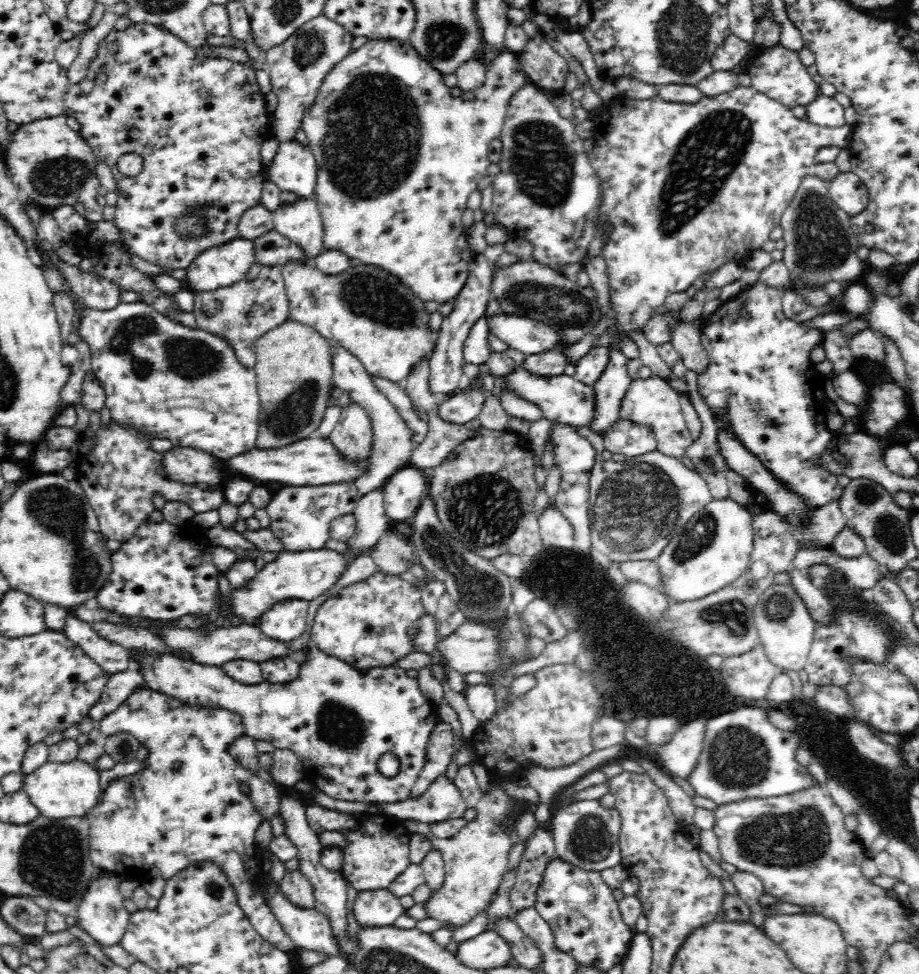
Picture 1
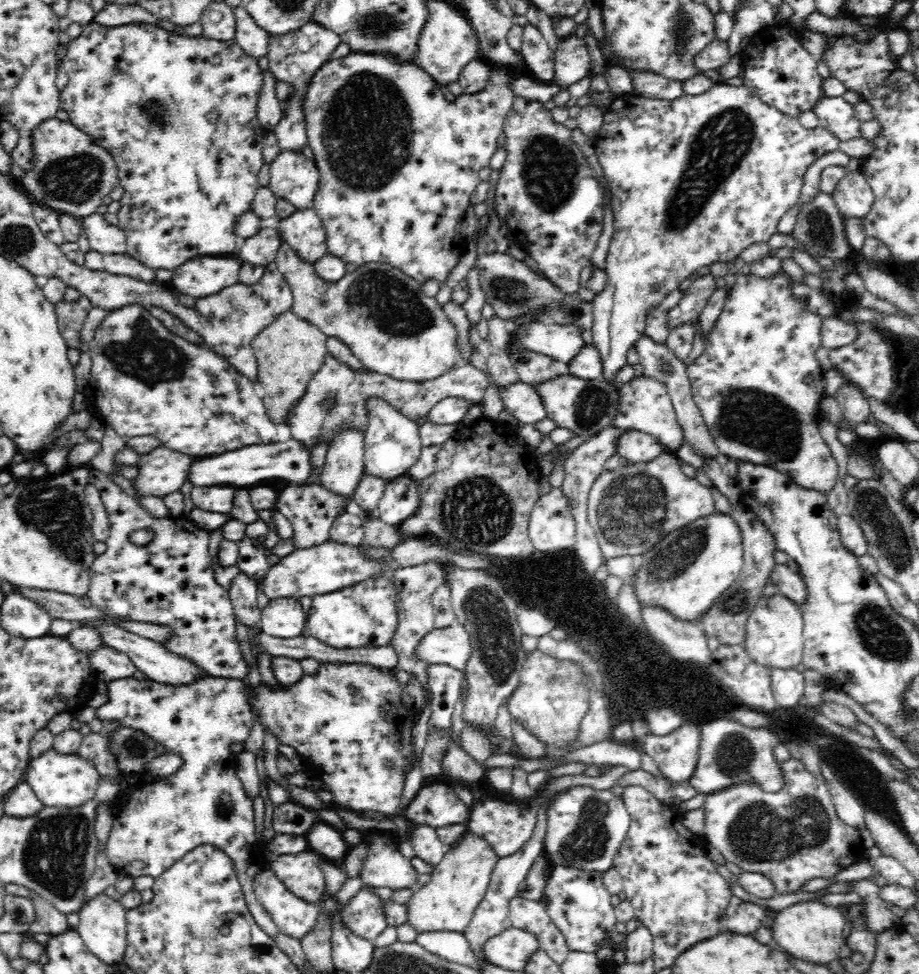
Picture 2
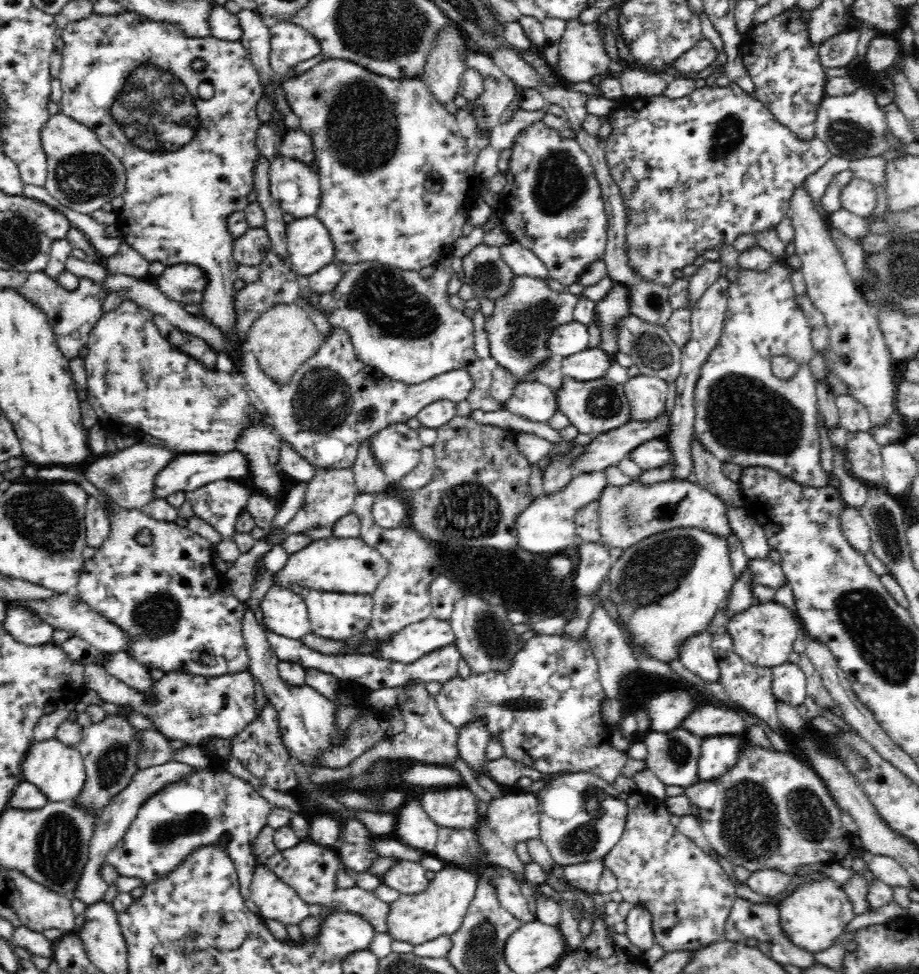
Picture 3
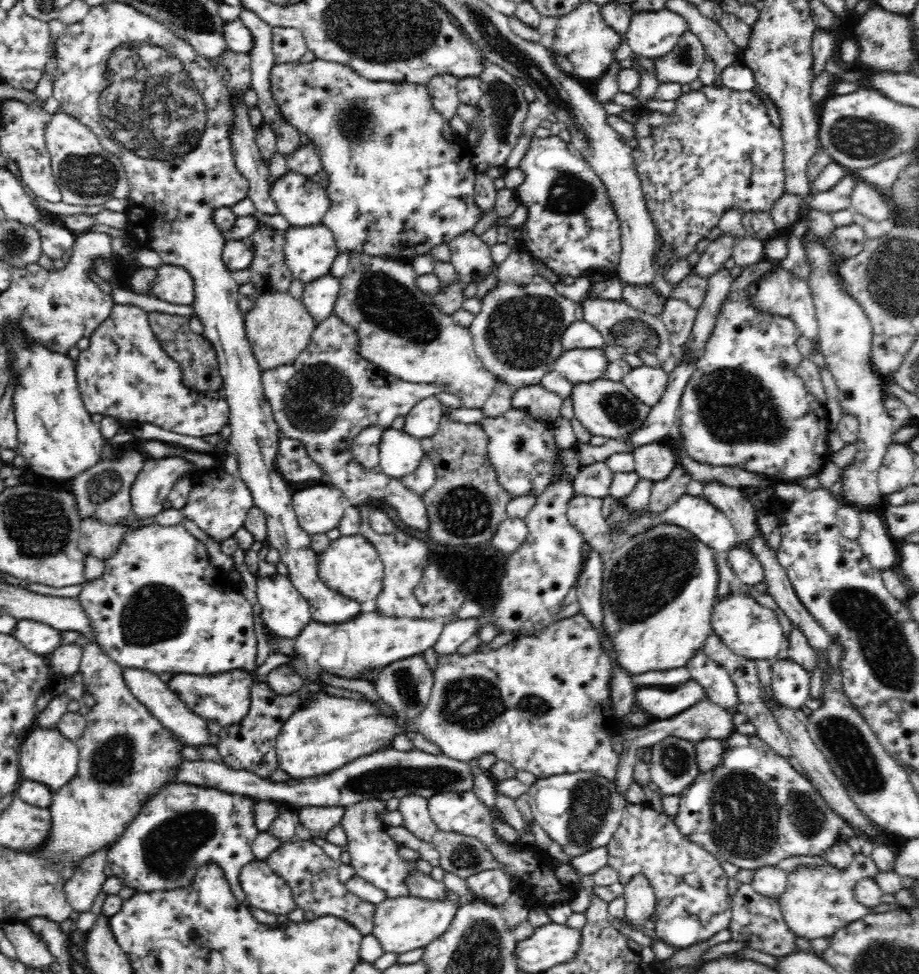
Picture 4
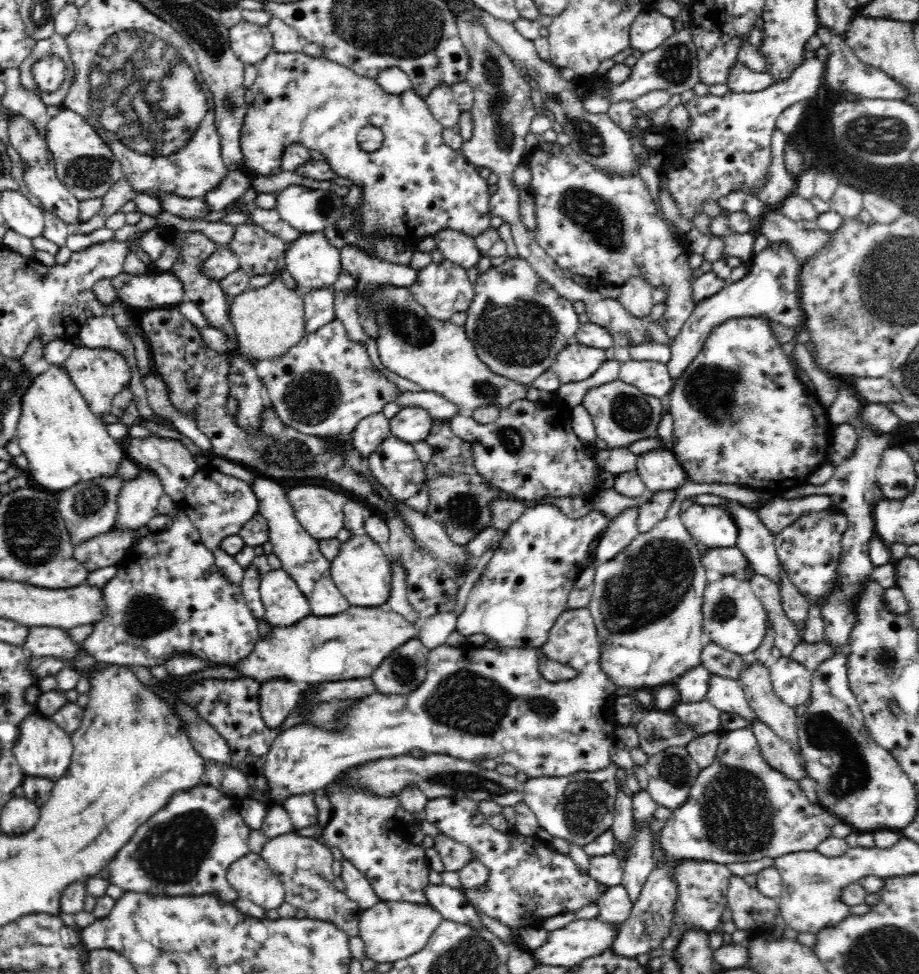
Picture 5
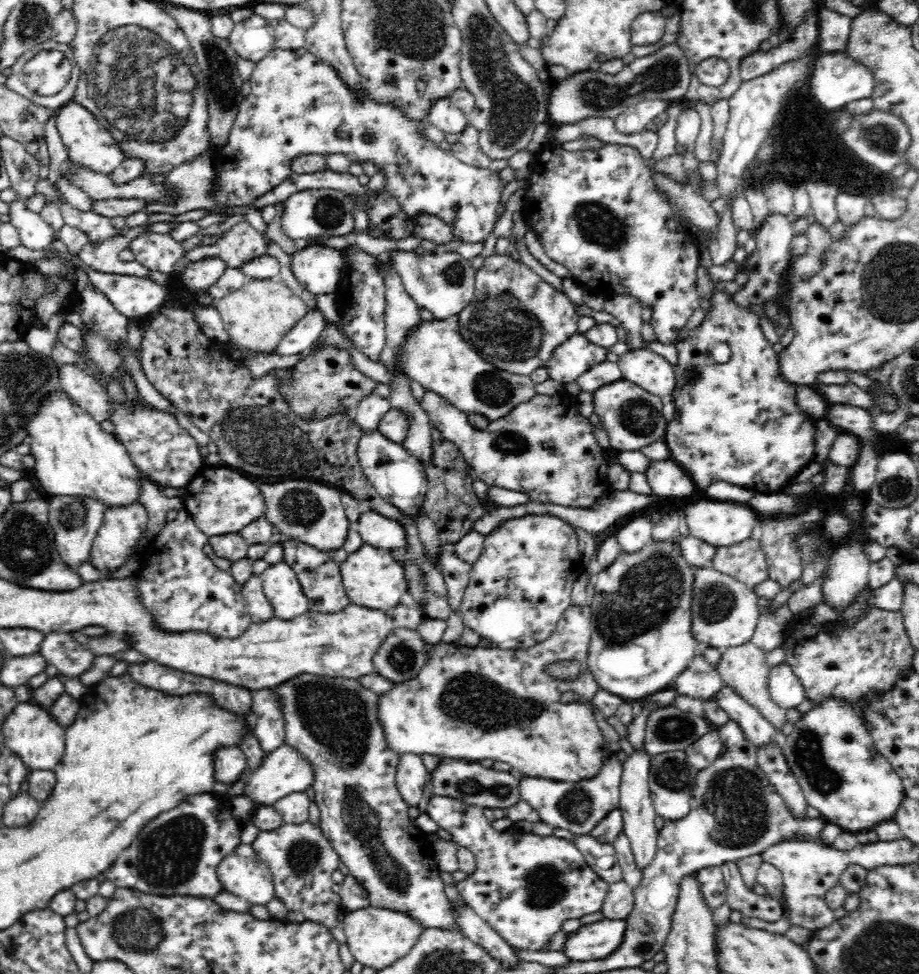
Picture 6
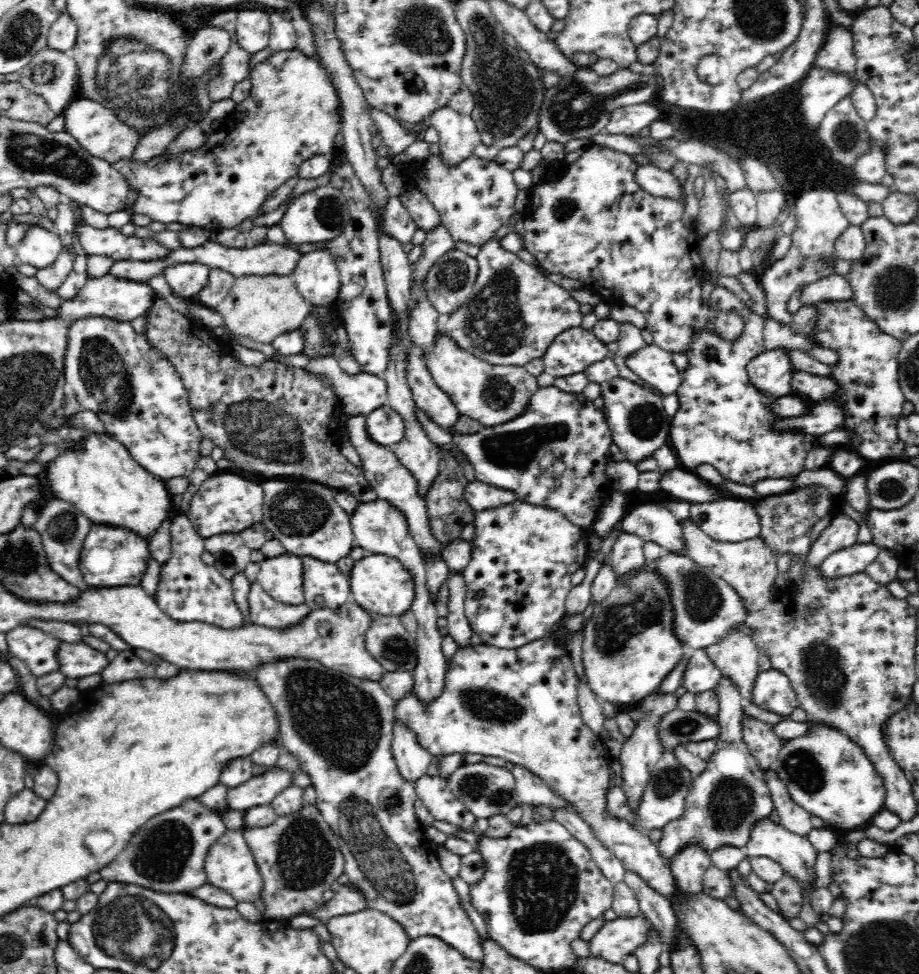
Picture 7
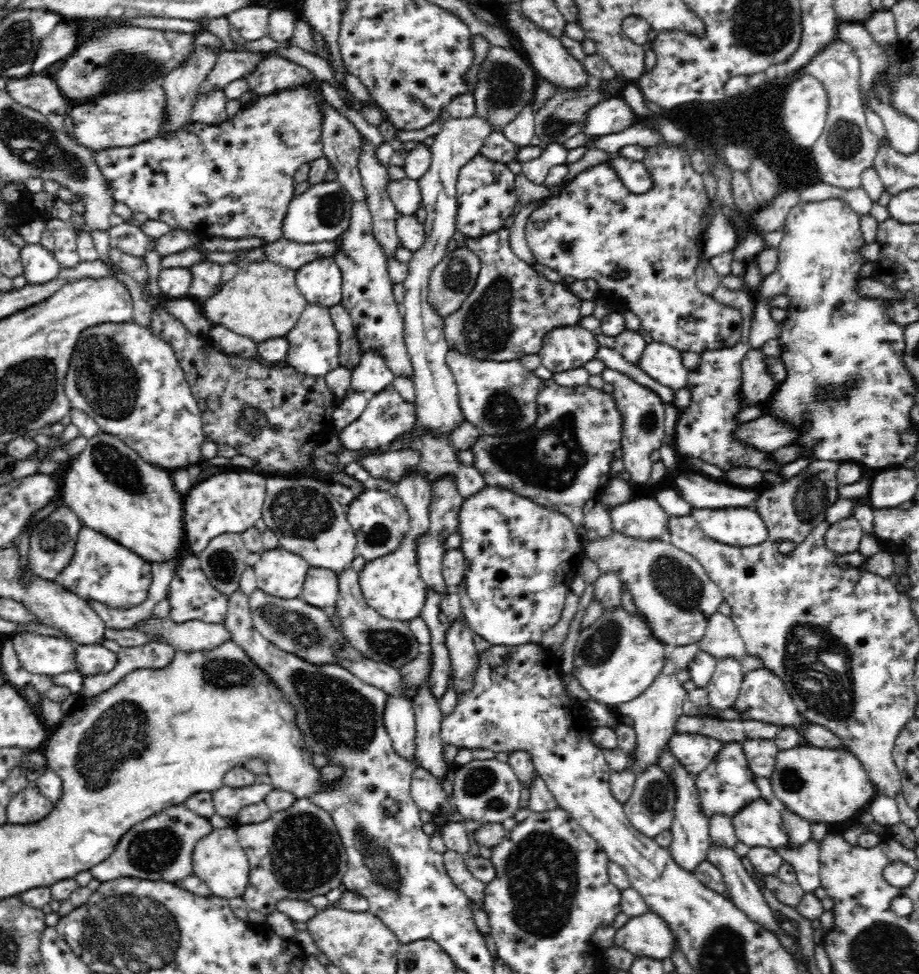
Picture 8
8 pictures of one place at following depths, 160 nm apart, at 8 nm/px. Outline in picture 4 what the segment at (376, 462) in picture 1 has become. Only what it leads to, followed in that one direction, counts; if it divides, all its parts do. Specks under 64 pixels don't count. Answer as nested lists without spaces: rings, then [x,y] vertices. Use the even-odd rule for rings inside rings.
[[[383,430],[379,444],[378,471],[394,479],[402,479],[419,466],[425,452],[421,442],[404,430]]]

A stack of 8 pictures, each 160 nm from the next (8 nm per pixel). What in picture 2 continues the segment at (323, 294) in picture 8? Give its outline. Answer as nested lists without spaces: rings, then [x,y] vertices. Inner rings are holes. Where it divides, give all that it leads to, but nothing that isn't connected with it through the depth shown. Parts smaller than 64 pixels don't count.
[[[313,208],[297,209],[289,216],[281,218],[278,229],[282,240],[286,241],[303,261],[314,263],[327,253],[326,231],[321,218]]]

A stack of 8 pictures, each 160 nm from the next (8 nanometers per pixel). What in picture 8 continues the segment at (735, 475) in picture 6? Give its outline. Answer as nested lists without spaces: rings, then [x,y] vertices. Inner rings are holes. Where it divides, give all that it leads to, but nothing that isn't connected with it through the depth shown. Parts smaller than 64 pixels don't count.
[[[720,284],[711,294],[711,297],[719,303],[737,308],[743,316],[743,335],[742,340],[734,346],[734,348],[720,348],[705,351],[700,353],[700,363],[694,370],[689,370],[686,389],[690,391],[691,400],[686,409],[678,412],[677,420],[675,422],[673,445],[678,453],[682,454],[687,459],[700,459],[707,464],[714,464],[722,471],[734,470],[734,468],[756,468],[762,473],[777,473],[786,466],[786,463],[778,462],[773,457],[773,452],[766,452],[765,450],[758,450],[751,444],[743,443],[735,438],[735,430],[742,424],[738,422],[738,414],[746,408],[749,404],[746,402],[746,395],[742,393],[743,373],[741,365],[746,354],[752,350],[750,345],[750,329],[754,314],[755,301],[747,291],[731,290]]]

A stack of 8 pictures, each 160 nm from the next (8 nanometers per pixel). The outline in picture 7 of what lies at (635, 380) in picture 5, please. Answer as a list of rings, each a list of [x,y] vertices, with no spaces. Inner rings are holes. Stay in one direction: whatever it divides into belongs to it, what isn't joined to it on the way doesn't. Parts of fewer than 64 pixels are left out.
[[[655,343],[626,356],[626,367],[647,385],[660,392],[662,397],[675,394],[682,385],[682,373],[674,365],[671,353],[659,348]]]

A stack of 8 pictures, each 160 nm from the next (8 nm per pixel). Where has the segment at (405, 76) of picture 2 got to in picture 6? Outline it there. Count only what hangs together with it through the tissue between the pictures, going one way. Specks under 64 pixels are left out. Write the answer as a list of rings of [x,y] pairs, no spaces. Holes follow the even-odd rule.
[[[304,47],[271,50],[268,56],[256,63],[250,84],[251,91],[240,103],[227,145],[213,157],[214,177],[221,186],[215,192],[214,200],[224,204],[222,208],[251,205],[255,198],[282,184],[291,174],[291,164],[296,156],[344,154],[351,163],[362,165],[371,162],[376,166],[376,172],[384,175],[383,190],[396,197],[400,209],[412,219],[412,223],[415,224],[415,218],[426,213],[449,224],[455,238],[460,241],[480,242],[490,236],[503,211],[500,205],[500,176],[489,168],[466,164],[458,160],[451,150],[445,151],[438,143],[428,141],[427,119],[412,120],[401,108],[389,102],[380,104],[372,100],[364,86],[354,92],[341,80],[333,66],[310,54]],[[367,132],[376,135],[372,144],[362,140],[362,135]]]

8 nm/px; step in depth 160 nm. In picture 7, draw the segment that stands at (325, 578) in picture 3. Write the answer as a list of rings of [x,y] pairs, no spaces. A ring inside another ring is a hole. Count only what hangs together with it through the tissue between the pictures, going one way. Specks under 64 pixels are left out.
[[[372,553],[354,561],[348,574],[352,600],[370,614],[382,617],[400,617],[405,614],[414,600],[414,581],[409,570],[392,556]]]

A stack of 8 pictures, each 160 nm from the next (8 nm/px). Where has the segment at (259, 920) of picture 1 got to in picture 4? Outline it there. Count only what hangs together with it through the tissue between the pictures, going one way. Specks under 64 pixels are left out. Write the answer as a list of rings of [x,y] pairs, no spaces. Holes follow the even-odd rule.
[[[238,669],[208,676],[178,673],[172,675],[167,685],[170,691],[176,693],[176,696],[186,703],[186,707],[204,719],[206,724],[216,721],[222,728],[228,728],[238,724],[248,714],[254,683],[252,673]],[[170,783],[144,802],[136,817],[108,852],[107,865],[136,892],[176,889],[194,879],[198,866],[220,865],[232,895],[246,903],[240,872],[255,860],[252,844],[259,832],[255,806],[260,802],[243,794],[232,794],[210,786]]]

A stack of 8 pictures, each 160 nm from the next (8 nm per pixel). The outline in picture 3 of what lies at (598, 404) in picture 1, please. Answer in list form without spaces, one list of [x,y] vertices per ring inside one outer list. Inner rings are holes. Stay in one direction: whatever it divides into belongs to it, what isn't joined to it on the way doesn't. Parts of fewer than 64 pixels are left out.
[[[729,82],[726,86],[715,85],[713,87],[697,88],[684,98],[668,98],[663,94],[658,94],[637,99],[624,95],[620,100],[616,100],[614,110],[603,118],[612,129],[609,138],[606,140],[604,158],[608,169],[610,169],[610,175],[618,185],[620,195],[622,195],[624,201],[628,265],[642,279],[668,288],[678,278],[678,275],[682,275],[683,268],[694,264],[694,260],[707,250],[716,249],[719,252],[724,248],[732,249],[733,242],[743,234],[755,236],[755,234],[762,231],[774,230],[789,212],[791,198],[795,195],[796,189],[802,187],[807,176],[814,174],[832,156],[828,145],[824,141],[816,136],[811,140],[796,137],[792,130],[776,120],[771,110],[762,101],[732,82]],[[612,280],[612,286],[606,292],[606,296],[595,304],[592,322],[600,330],[601,340],[598,348],[608,355],[612,362],[620,353],[620,345],[618,345],[620,342],[620,321],[628,315],[632,315],[630,295],[631,288],[627,284]]]

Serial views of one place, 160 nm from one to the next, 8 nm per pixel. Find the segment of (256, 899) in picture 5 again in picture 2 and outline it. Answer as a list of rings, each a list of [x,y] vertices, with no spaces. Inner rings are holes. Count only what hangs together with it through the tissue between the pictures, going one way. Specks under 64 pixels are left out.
[[[269,867],[262,868],[255,877],[254,891],[279,932],[298,941],[314,928],[321,915],[319,904],[304,901],[288,891]]]

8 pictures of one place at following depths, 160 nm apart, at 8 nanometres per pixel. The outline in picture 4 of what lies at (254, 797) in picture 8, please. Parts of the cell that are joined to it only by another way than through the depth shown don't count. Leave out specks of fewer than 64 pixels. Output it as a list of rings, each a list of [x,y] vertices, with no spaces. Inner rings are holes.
[[[576,614],[566,620],[551,622],[546,628],[542,628],[538,634],[518,635],[513,641],[486,652],[474,651],[468,656],[461,656],[458,653],[450,656],[440,657],[436,671],[433,674],[433,687],[429,696],[429,703],[425,709],[411,723],[404,723],[404,728],[420,732],[424,738],[434,742],[440,747],[443,754],[457,761],[467,762],[472,758],[478,758],[484,752],[490,752],[498,759],[513,764],[517,770],[532,772],[538,779],[548,778],[552,775],[574,774],[577,772],[593,772],[614,782],[618,770],[619,754],[612,747],[612,736],[621,730],[620,721],[612,712],[612,701],[610,701],[610,672],[612,663],[606,651],[600,645],[598,631],[590,625],[588,620],[581,614]],[[314,692],[292,712],[290,718],[285,720],[276,739],[276,752],[279,768],[287,772],[291,778],[311,778],[323,774],[330,774],[334,770],[352,762],[360,756],[372,754],[378,750],[386,749],[388,740],[396,734],[402,734],[401,721],[397,718],[383,716],[370,701],[354,701],[350,698],[336,697],[324,692]]]

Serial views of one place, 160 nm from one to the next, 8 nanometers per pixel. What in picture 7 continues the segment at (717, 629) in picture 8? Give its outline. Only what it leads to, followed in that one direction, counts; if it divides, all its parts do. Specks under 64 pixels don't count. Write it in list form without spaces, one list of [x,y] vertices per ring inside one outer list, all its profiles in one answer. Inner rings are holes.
[[[741,630],[734,631],[727,639],[709,646],[706,651],[724,678],[730,679],[742,695],[743,708],[746,704],[753,704],[751,690],[760,672],[758,657],[761,654],[752,637]]]

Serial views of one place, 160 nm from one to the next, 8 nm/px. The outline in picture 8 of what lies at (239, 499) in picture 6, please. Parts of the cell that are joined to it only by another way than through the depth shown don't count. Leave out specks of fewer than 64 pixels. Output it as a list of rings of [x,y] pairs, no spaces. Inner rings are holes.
[[[232,470],[196,483],[182,498],[184,512],[182,520],[186,542],[194,553],[201,553],[212,538],[224,533],[246,532],[263,518],[267,475],[253,470]]]

